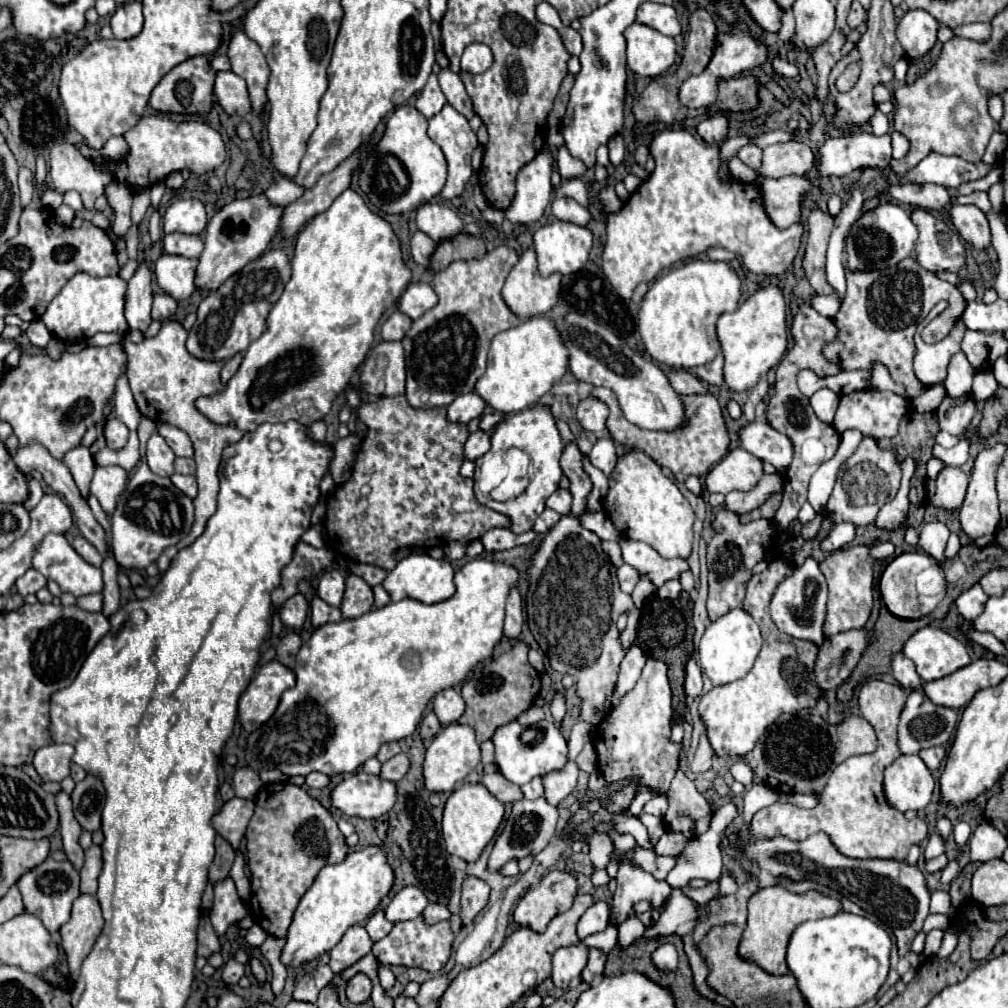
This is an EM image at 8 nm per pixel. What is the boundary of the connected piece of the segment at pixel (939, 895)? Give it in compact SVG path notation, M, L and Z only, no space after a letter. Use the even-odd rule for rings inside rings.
M933 891L931 893L931 913L947 913L951 907L947 891Z

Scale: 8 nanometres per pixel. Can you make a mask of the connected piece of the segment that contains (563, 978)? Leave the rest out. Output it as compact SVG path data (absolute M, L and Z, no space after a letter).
M573 945L561 947L553 953L553 983L559 989L567 989L569 983L581 975L587 965L587 947Z

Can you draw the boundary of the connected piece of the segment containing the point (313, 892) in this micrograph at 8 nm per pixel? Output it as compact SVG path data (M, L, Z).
M363 847L349 853L343 863L325 865L295 909L285 937L287 943L281 951L281 963L285 967L299 967L331 951L349 927L363 923L377 909L391 885L393 869L387 865L385 853L379 847Z

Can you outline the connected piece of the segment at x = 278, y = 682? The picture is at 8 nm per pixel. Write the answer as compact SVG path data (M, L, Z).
M269 661L239 697L239 721L247 733L257 731L277 709L285 689L295 685L295 673L279 661Z

